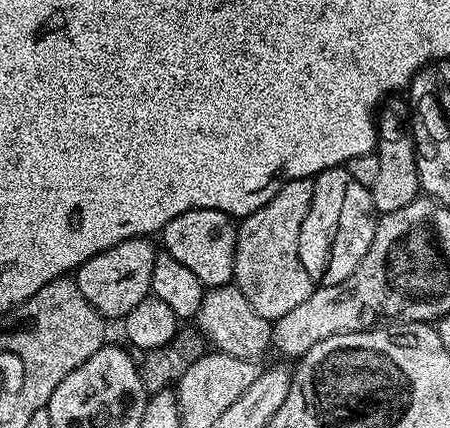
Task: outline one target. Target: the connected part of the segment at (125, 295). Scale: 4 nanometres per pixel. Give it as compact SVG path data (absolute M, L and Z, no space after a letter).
M132 237L123 243L115 243L115 247L107 247L107 251L99 251L91 259L84 261L75 271L75 280L79 291L83 291L83 299L95 307L95 311L106 319L123 319L144 297L151 293L151 267L155 267L158 250L153 249L149 237Z

